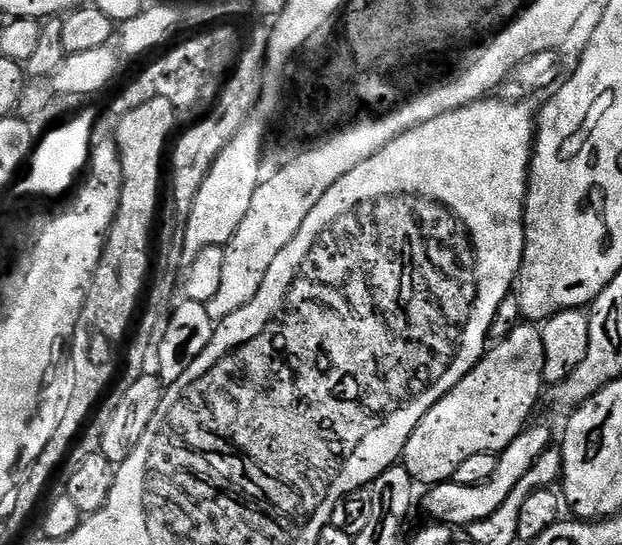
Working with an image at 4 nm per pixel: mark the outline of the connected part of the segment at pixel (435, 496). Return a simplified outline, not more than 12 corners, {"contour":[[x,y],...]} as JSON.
{"contour":[[527,426],[479,483],[436,483],[420,507],[455,529],[492,517],[552,446]]}

